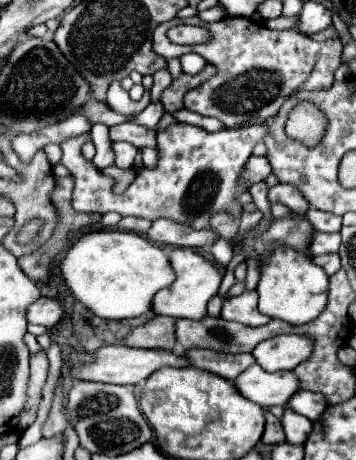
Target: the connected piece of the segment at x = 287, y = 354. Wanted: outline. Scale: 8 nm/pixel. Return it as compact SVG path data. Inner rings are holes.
M282 334L260 342L252 354L264 370L280 372L280 370L294 370L302 360L310 356L310 352L312 340L308 340L308 336Z

